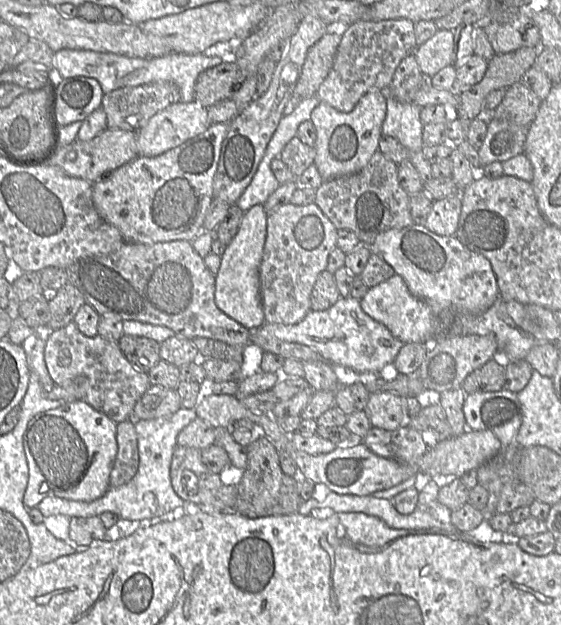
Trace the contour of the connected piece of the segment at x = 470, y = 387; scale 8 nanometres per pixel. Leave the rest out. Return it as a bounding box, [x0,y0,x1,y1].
[461,360,505,395]

